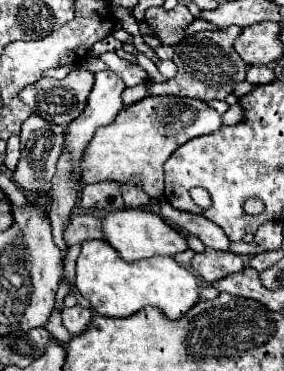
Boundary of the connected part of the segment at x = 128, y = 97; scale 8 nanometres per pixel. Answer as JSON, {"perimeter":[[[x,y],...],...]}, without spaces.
{"perimeter":[[[144,85],[128,87],[128,89],[124,89],[124,93],[122,93],[124,107],[130,107],[130,105],[134,105],[136,101],[140,101],[140,99],[144,99],[144,97],[146,97],[146,87],[144,87]]]}

